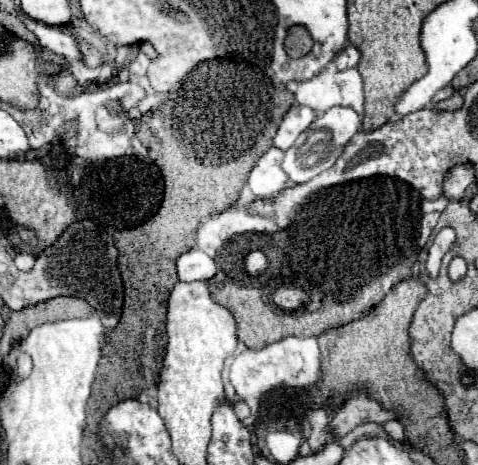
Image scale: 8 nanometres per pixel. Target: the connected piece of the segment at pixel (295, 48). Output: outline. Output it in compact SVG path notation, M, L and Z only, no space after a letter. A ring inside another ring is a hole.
M291 26L287 32L287 40L285 40L285 52L291 58L299 58L303 56L309 48L313 46L313 40L309 36L309 32L303 26Z

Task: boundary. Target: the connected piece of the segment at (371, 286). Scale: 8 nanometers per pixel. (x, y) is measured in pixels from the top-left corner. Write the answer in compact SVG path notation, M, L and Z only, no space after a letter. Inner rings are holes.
M373 176L363 180L351 180L347 184L331 186L317 192L317 196L311 198L297 212L297 216L287 228L275 231L277 234L271 236L271 248L267 248L271 258L271 268L267 274L323 276L321 284L321 292L325 294L323 306L312 310L307 310L306 307L309 305L305 305L302 309L291 311L293 314L291 312L277 314L269 304L265 304L262 296L266 295L272 300L272 294L280 287L275 286L271 292L265 290L271 284L271 280L277 278L275 275L269 280L266 279L264 282L266 285L253 288L235 284L231 278L225 278L227 274L223 270L219 270L207 282L209 292L215 302L223 304L235 316L237 336L243 342L226 361L228 377L233 358L241 350L245 350L246 346L265 348L275 340L283 340L283 336L301 336L301 338L319 336L327 328L337 328L353 320L359 320L363 314L375 308L379 300L385 298L383 282L391 280L389 272L403 272L403 268L407 268L405 276L409 278L419 252L417 242L422 218L421 199L417 191L413 191L409 184L397 178ZM399 201L407 201L407 206L403 208L403 212L407 210L407 219L403 218L402 221L393 219ZM259 290L261 302L259 302ZM301 310L310 312L300 312Z

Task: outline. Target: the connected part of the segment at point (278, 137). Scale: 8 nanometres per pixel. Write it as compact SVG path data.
M291 106L289 112L285 114L283 122L277 128L277 134L273 138L273 144L281 150L287 150L293 146L297 136L309 128L309 124L315 120L315 112L307 106Z

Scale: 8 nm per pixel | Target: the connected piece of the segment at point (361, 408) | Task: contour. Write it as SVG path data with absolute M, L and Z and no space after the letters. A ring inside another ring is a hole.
M359 392L357 396L353 396L345 402L345 406L333 416L331 424L339 436L345 436L355 426L359 426L367 420L383 424L387 420L395 420L395 414L381 408L367 392Z

